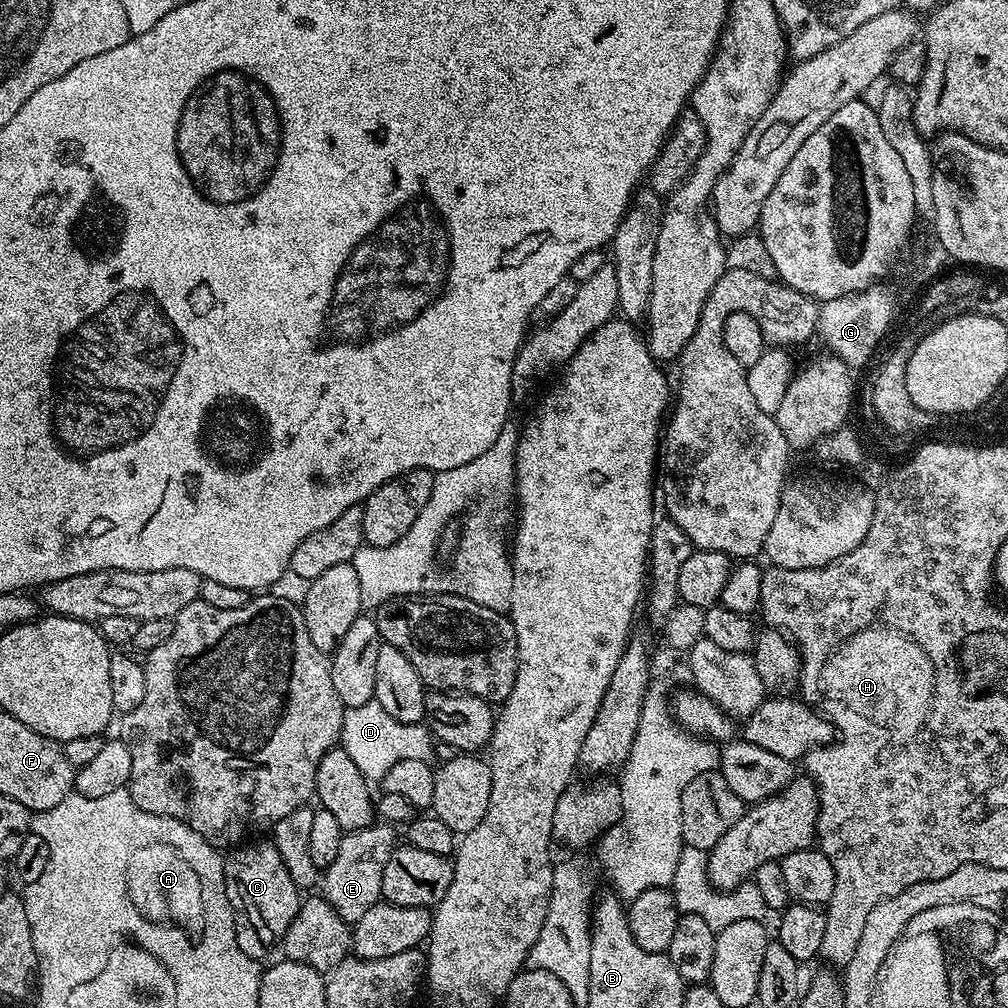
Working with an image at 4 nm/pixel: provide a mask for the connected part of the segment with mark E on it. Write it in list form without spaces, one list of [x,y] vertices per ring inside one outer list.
[[[374,822],[368,828],[345,834],[342,846],[338,846],[338,858],[323,869],[322,895],[350,926],[355,926],[358,918],[362,918],[370,906],[381,903],[382,870],[386,870],[386,862],[397,843],[395,831],[397,829],[391,823]]]

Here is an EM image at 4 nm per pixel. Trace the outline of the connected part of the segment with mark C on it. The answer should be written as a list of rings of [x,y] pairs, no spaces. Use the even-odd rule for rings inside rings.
[[[247,844],[233,847],[224,861],[228,901],[238,913],[243,927],[244,924],[248,927],[249,934],[258,943],[279,945],[298,914],[302,892],[296,887],[294,878],[290,878],[290,870],[286,870],[286,862],[282,862],[282,854],[278,854],[275,844]]]

